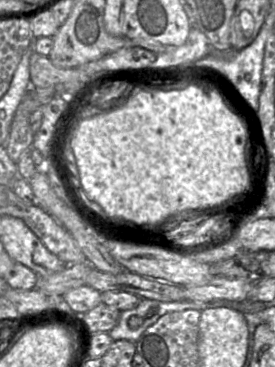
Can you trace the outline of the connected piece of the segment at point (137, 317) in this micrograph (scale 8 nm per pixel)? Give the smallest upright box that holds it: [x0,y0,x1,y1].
[108,299,241,343]

